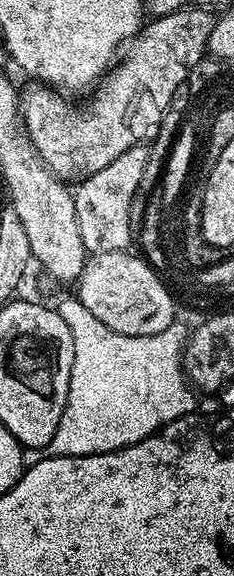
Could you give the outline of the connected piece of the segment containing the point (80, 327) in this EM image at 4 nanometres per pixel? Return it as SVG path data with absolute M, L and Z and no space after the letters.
M71 295L63 302L57 305L61 319L65 319L65 327L69 327L69 331L73 335L73 367L69 375L69 395L65 403L65 411L61 415L61 423L57 423L57 431L53 435L53 439L49 439L49 443L43 449L23 449L24 466L35 465L41 459L46 457L88 457L89 455L97 455L98 453L112 453L118 449L129 447L133 443L137 443L141 439L145 439L149 435L153 435L158 429L164 429L169 423L173 423L177 419L187 416L188 413L196 412L195 397L197 393L189 384L187 374L183 372L183 347L187 343L189 336L188 330L183 330L179 323L165 328L165 331L160 331L153 335L121 335L110 330L104 323L83 306L79 301L78 296Z

